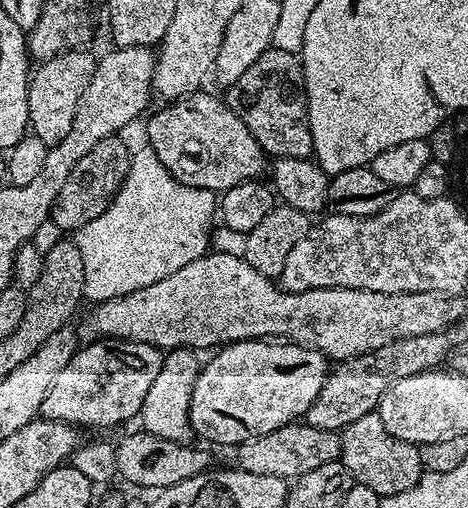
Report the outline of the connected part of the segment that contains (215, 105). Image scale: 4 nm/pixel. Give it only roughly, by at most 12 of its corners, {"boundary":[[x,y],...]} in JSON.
{"boundary":[[206,91],[161,107],[148,148],[218,195],[267,169],[243,119]]}

